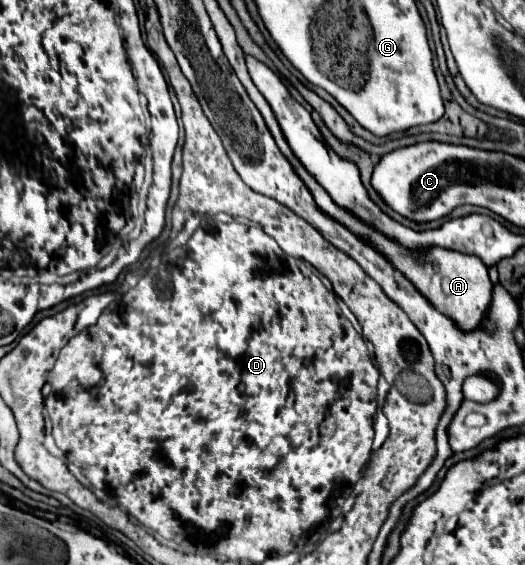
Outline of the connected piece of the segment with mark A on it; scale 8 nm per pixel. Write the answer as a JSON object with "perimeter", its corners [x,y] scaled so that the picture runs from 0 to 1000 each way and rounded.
{"perimeter":[[[825,439],[810,457],[810,464],[790,467],[783,460],[783,471],[775,474],[775,496],[832,545],[840,556],[855,559],[870,581],[882,588],[909,584],[916,573],[924,549],[935,538],[935,517],[939,517],[939,499],[931,496],[924,467],[909,453],[890,453],[878,446],[863,442],[844,442],[844,439]]]}

